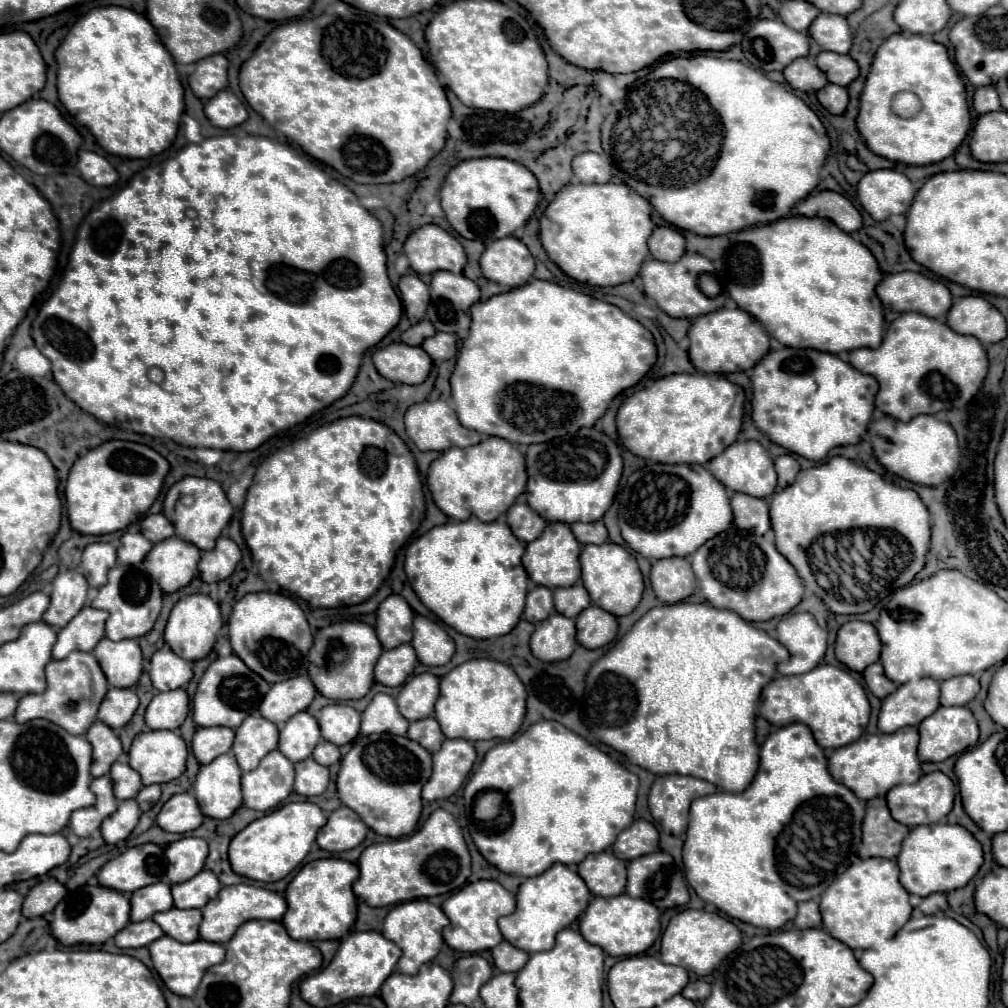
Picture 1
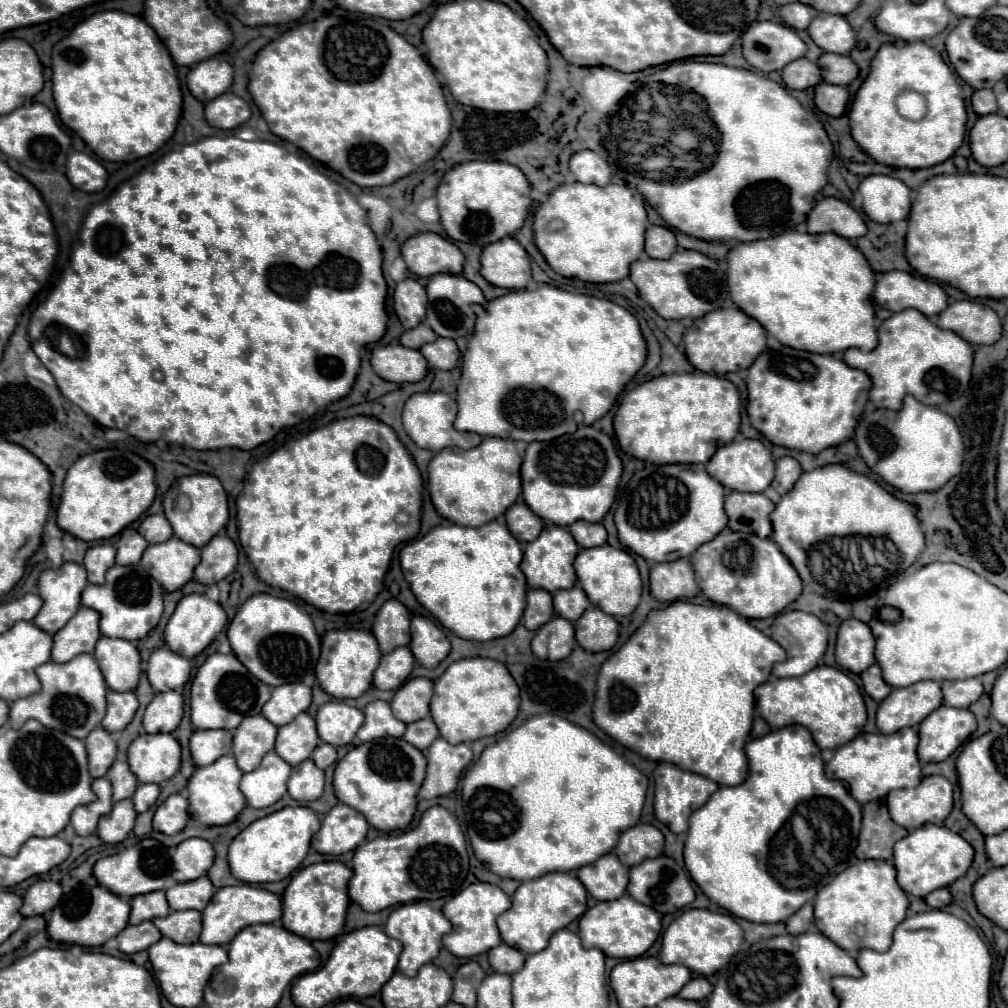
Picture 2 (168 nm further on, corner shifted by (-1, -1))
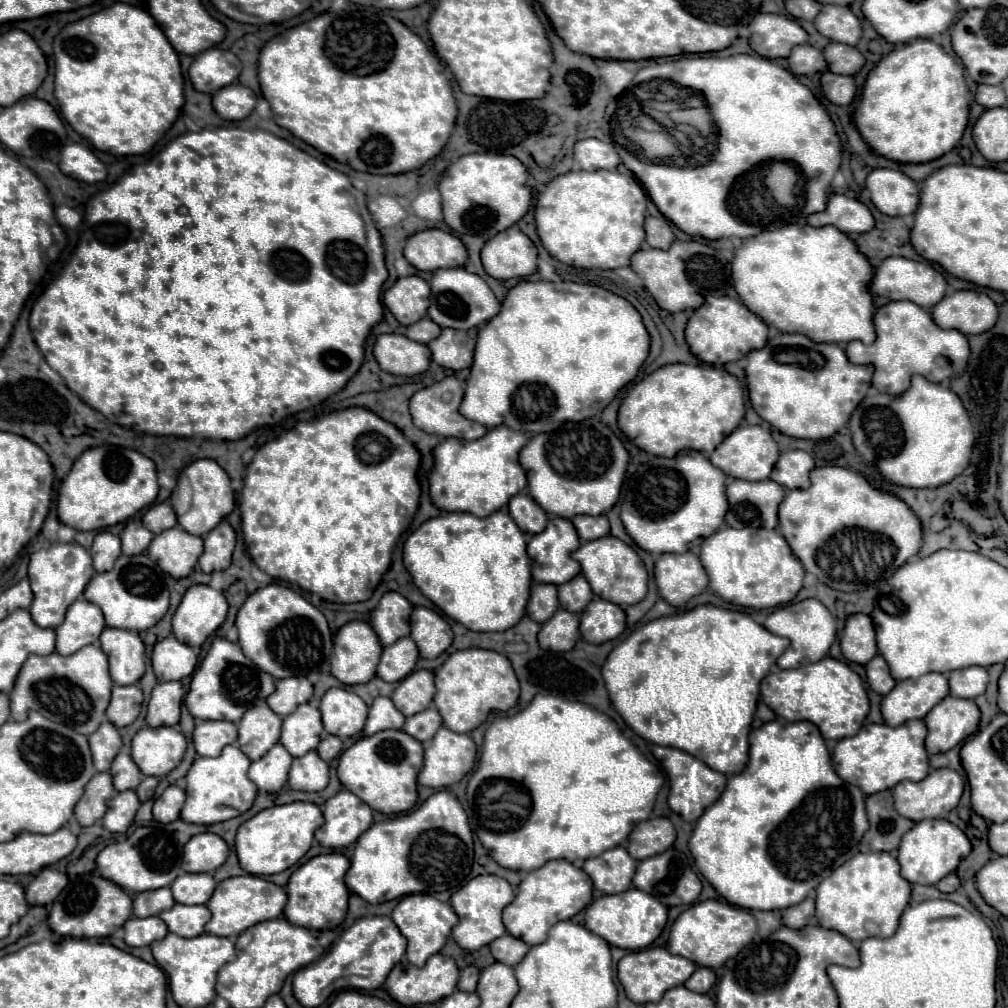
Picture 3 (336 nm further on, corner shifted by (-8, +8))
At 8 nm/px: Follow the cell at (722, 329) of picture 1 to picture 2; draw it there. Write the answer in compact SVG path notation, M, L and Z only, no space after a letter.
M737 307L711 311L709 315L695 319L693 323L695 325L689 327L683 337L685 355L689 357L693 367L697 367L701 371L725 375L729 371L747 369L753 363L753 359L757 359L757 355L761 355L761 351L765 351L765 345L767 345L765 329Z

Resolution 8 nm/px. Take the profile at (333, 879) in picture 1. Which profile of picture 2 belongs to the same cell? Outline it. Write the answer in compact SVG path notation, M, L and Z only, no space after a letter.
M323 861L299 869L283 893L283 927L305 939L335 939L343 933L349 907L347 883L351 869L339 861Z

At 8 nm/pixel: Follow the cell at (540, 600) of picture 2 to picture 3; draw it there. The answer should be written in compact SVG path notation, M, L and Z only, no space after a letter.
M532 584L526 612L536 622L546 622L558 610L558 590L554 584Z

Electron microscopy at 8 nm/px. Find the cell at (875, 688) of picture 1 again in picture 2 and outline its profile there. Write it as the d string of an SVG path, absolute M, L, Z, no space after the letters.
M871 665L869 669L865 669L865 671L861 673L861 679L863 679L863 689L865 689L865 693L867 693L871 699L875 699L877 703L883 701L883 699L891 693L891 687L883 681L881 669L879 669L877 665Z

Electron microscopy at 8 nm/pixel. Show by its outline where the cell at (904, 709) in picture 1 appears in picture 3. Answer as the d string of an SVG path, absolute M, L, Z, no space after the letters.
M928 672L918 680L902 680L882 700L884 722L900 726L908 720L924 718L948 694L948 680L938 672Z

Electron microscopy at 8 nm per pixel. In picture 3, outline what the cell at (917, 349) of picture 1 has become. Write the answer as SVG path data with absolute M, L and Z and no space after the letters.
M890 302L878 308L874 316L876 324L876 342L866 346L862 342L850 342L846 346L846 354L850 362L856 364L872 364L874 376L872 386L884 394L900 396L908 390L910 378L920 374L930 382L944 382L960 378L966 372L970 358L970 344L964 334L958 330L940 328L928 310L916 306L914 302Z

